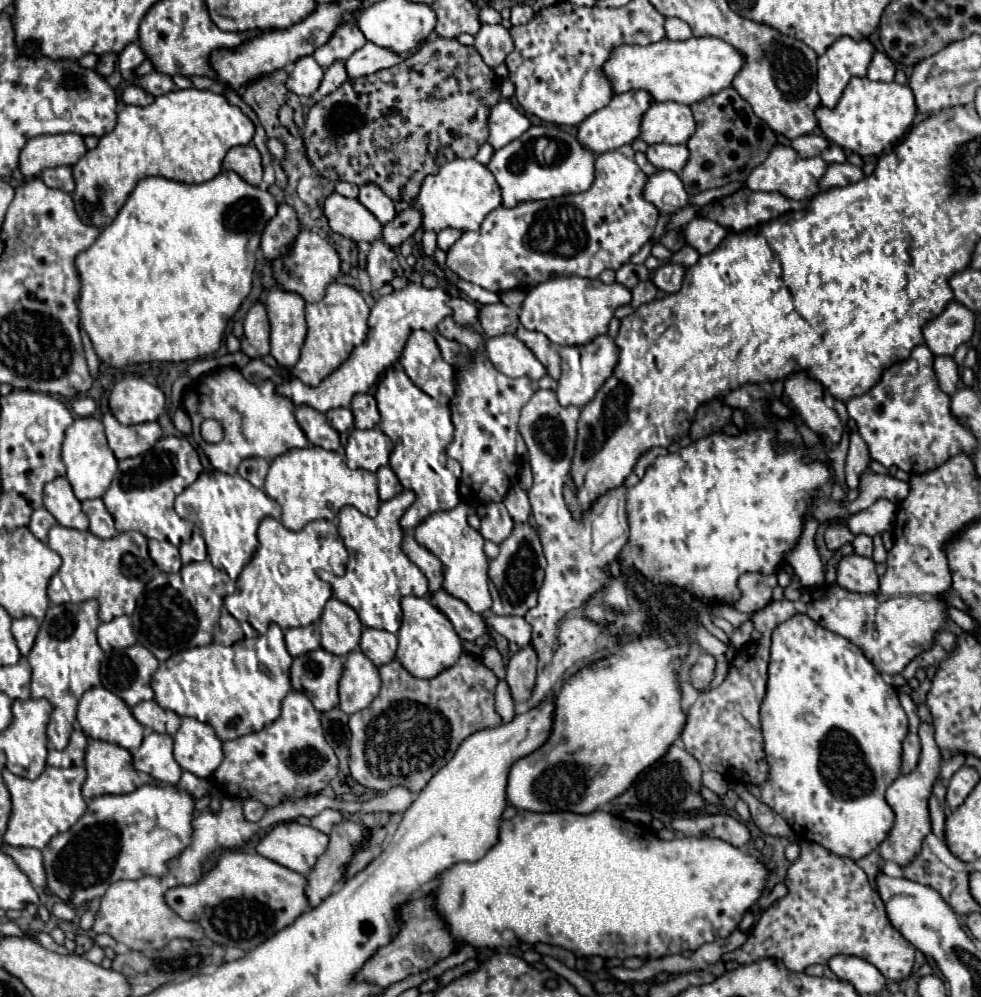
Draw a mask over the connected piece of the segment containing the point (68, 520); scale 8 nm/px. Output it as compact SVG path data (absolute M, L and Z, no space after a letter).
M58 477L44 487L44 507L56 517L62 527L72 527L78 531L88 529L88 517L80 509L66 477Z

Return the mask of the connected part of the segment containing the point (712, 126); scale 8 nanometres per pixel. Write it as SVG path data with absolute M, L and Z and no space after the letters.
M732 87L696 101L690 109L696 119L696 133L686 143L690 159L680 173L688 195L724 187L734 181L744 183L750 171L762 163L762 159L766 159L766 151L776 145L776 133L754 115L752 107Z

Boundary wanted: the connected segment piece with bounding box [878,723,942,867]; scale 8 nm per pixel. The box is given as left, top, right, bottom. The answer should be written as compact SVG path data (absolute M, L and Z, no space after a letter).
M922 723L920 725L920 741L922 741L922 755L918 761L918 767L910 773L910 775L900 775L886 791L886 801L890 803L890 807L894 809L896 821L894 827L890 831L890 835L880 843L880 857L884 861L892 861L898 867L906 867L914 861L914 857L920 851L920 845L924 841L924 837L930 833L930 817L928 817L928 797L932 791L932 785L940 773L940 751L938 745L934 743L934 729L930 723Z

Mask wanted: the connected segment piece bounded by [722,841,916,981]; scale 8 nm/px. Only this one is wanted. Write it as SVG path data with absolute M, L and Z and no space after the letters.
M802 841L800 849L802 851L800 851L798 861L790 865L788 875L786 875L788 895L776 901L772 907L768 907L764 915L758 919L758 923L752 927L748 941L742 947L726 953L722 959L724 961L732 959L738 963L752 963L762 957L776 957L784 961L784 965L790 971L804 971L808 965L828 963L834 955L854 955L854 957L860 957L872 963L886 979L892 979L892 981L906 979L914 965L916 947L910 941L906 941L900 935L900 931L892 927L886 915L884 903L878 891L868 883L866 873L852 859L838 857L830 853L828 849L820 847L818 843Z

